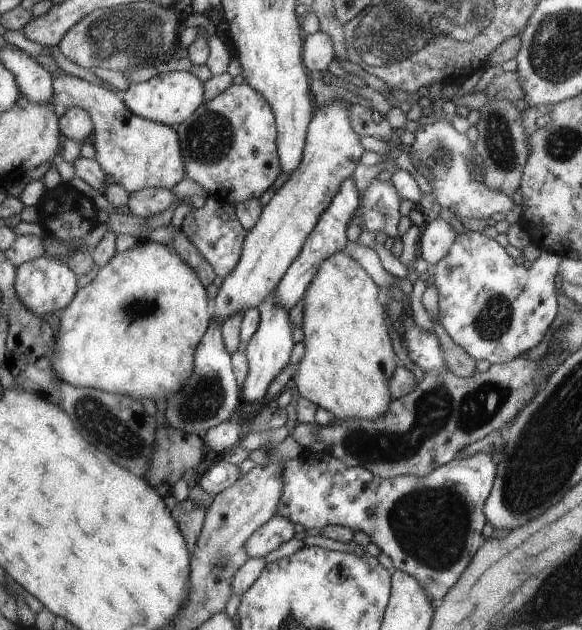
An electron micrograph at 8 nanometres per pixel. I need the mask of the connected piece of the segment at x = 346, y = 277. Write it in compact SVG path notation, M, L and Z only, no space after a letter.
M345 251L341 253L333 253L330 255L319 267L319 271L315 273L313 281L311 281L306 294L303 297L303 321L301 329L304 333L303 343L305 345L304 357L297 363L297 371L295 376L291 379L291 384L294 385L298 391L299 397L305 397L319 408L331 411L335 416L334 419L339 421L345 421L345 419L377 419L377 417L383 417L386 414L387 409L391 405L391 390L390 383L391 378L394 377L395 367L395 351L393 351L393 343L391 343L391 337L389 337L389 331L385 327L385 321L383 321L383 307L381 307L381 301L379 301L379 289L377 285L373 283L373 279L359 267L359 262L349 256Z

